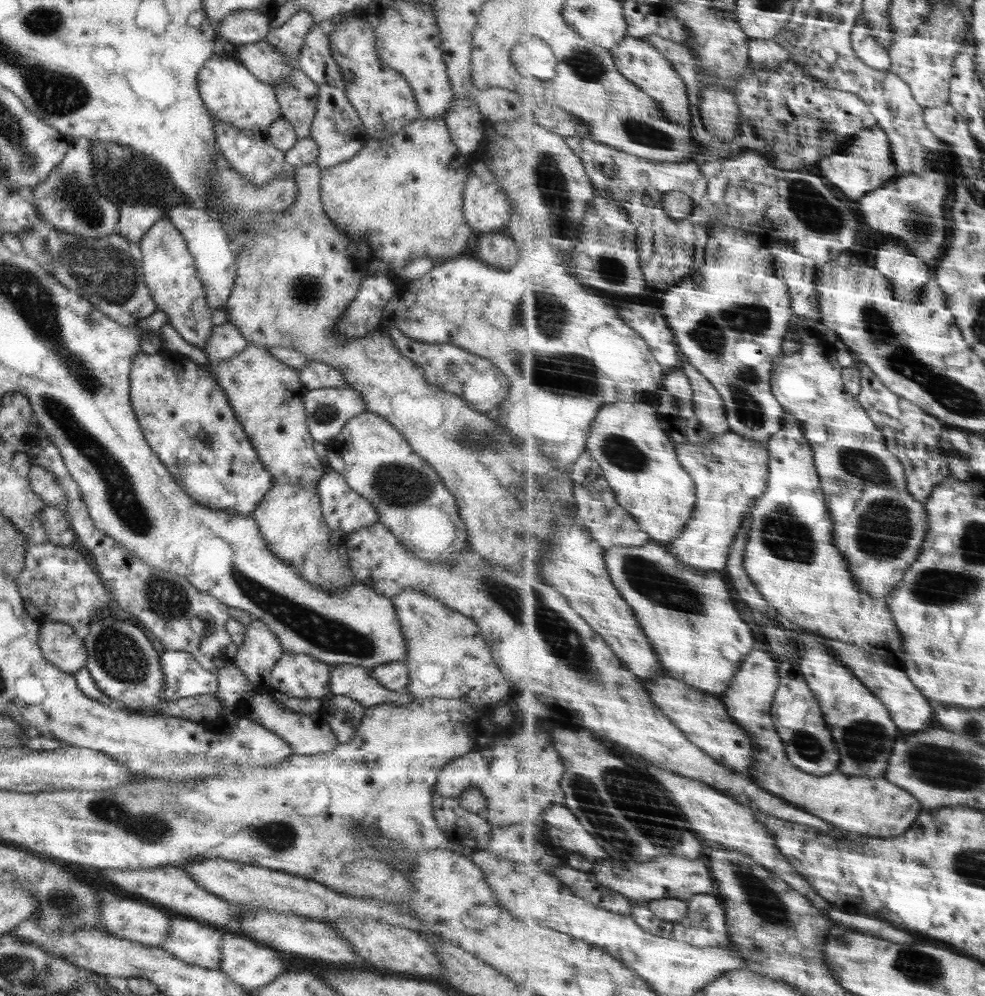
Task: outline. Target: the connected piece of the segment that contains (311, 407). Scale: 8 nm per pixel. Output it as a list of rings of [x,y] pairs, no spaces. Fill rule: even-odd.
[[[348,387],[308,390],[303,404],[309,434],[325,445],[336,439],[353,416],[368,411],[361,393]]]

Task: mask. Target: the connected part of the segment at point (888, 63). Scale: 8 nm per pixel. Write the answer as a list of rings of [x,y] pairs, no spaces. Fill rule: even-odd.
[[[863,18],[853,33],[853,44],[858,56],[874,69],[888,70],[892,68],[892,57],[886,48],[877,44],[878,38],[874,36],[869,23]]]

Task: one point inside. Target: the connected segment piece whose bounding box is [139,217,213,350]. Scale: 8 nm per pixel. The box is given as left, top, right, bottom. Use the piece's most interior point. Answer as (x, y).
(167, 265)

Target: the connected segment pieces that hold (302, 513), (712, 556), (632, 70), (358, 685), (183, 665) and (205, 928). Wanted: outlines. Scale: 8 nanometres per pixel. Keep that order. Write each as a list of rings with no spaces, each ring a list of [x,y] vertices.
[[[273,483],[252,515],[274,555],[280,557],[286,565],[300,571],[300,575],[312,585],[328,591],[338,591],[356,578],[344,552],[333,548],[330,543],[330,527],[325,522],[320,506],[317,487]]]
[[[736,432],[716,435],[715,439],[702,443],[702,445],[682,444],[677,445],[678,454],[686,470],[697,480],[698,505],[694,518],[686,526],[686,531],[665,546],[670,552],[678,555],[684,563],[700,571],[718,572],[726,568],[726,560],[730,558],[734,540],[744,526],[744,520],[753,514],[758,500],[766,495],[770,482],[770,449],[769,445],[756,440],[749,440]]]
[[[628,35],[616,48],[610,49],[610,52],[617,60],[618,70],[626,78],[640,85],[640,88],[650,93],[657,101],[660,101],[670,119],[684,127],[693,128],[689,85],[676,70],[676,65],[670,62],[670,59],[662,53],[660,48],[656,47],[650,39]]]
[[[348,664],[332,665],[330,670],[330,696],[342,695],[365,707],[372,707],[380,704],[408,705],[410,697],[403,691],[388,690],[378,679],[374,678],[371,669]]]
[[[165,650],[160,656],[164,688],[160,699],[173,701],[182,697],[214,695],[218,690],[217,675],[206,670],[188,652]]]
[[[170,916],[170,933],[160,943],[164,952],[200,968],[219,970],[222,964],[222,935],[208,924],[182,916]]]

